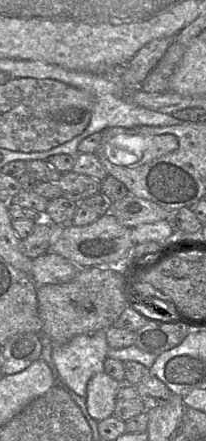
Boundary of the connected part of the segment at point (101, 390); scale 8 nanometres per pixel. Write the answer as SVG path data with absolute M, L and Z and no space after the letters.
M105 371L96 373L89 380L86 390L86 410L92 419L99 422L113 415L116 395L121 385Z

